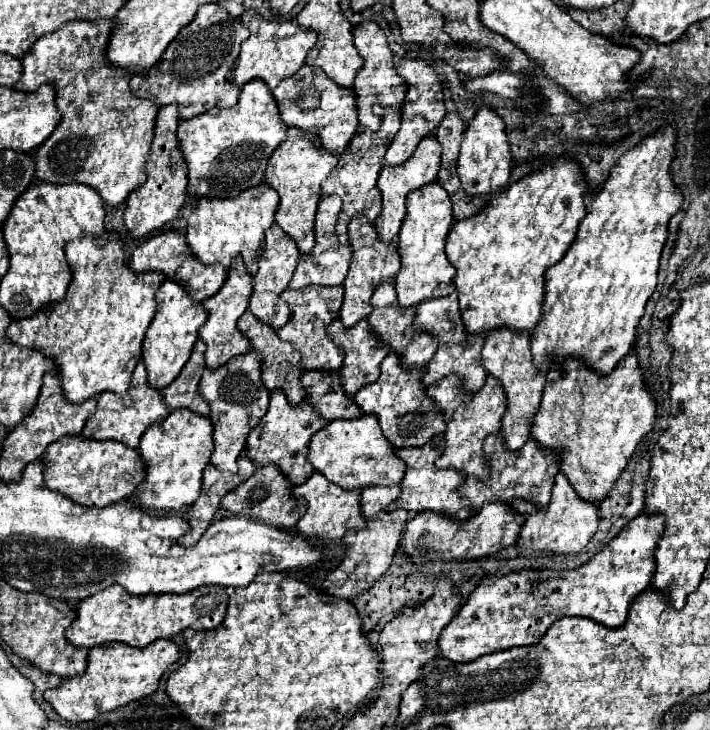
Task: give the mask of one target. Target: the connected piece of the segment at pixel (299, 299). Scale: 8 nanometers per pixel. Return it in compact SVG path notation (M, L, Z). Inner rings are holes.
M304 287L304 291L292 291L286 289L282 293L282 299L288 303L290 307L290 321L278 329L278 337L282 341L294 341L298 351L302 353L302 367L304 371L310 369L322 369L322 371L338 371L338 367L344 361L344 351L340 351L340 347L336 347L336 343L332 343L328 339L326 327L336 319L340 307L342 307L342 299L344 299L344 287Z

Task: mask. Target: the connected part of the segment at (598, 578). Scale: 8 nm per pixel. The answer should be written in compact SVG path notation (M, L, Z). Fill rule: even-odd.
M640 513L634 517L602 551L598 551L592 559L588 559L584 565L570 569L570 571L554 571L554 569L522 569L512 571L508 575L496 577L490 575L482 579L482 583L476 587L476 591L468 597L468 601L460 607L458 615L442 629L438 645L444 659L450 659L454 663L470 663L476 661L482 655L504 651L512 647L522 645L536 645L546 629L562 619L562 617L588 617L594 619L606 627L620 627L626 621L628 607L632 599L652 583L654 575L654 549L664 531L664 519L662 515L648 515Z

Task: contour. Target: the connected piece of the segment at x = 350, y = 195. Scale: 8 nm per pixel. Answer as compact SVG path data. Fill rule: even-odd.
M384 111L384 119L380 125L380 131L360 131L346 151L338 155L338 165L332 169L328 179L322 183L322 195L336 193L342 199L342 211L336 223L336 233L340 237L340 243L348 243L348 223L356 213L364 213L374 221L380 215L382 199L380 189L376 187L376 179L380 175L380 169L384 167L384 151L388 149L388 143L394 139L394 135L400 129L400 111Z

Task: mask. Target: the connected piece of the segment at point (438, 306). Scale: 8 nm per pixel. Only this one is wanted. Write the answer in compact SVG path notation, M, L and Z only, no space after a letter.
M452 293L446 299L432 299L428 303L420 303L416 307L416 321L414 321L416 329L424 329L432 335L436 335L440 339L438 351L432 357L432 361L428 363L428 373L424 377L426 385L434 385L436 381L440 381L442 377L446 377L448 373L458 373L464 379L464 389L468 391L480 391L484 387L484 367L480 367L480 351L484 345L484 337L486 335L468 335L464 331L464 323L460 319L460 309L458 309L458 295Z

